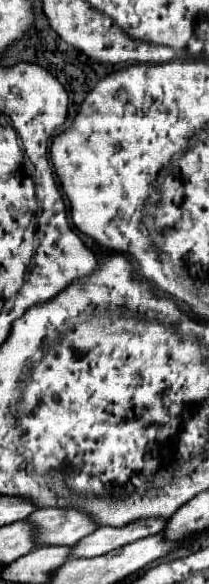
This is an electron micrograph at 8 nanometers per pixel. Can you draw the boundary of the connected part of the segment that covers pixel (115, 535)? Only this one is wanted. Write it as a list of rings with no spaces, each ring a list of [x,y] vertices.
[[[138,519],[124,527],[100,527],[80,543],[72,547],[72,559],[78,557],[98,557],[108,551],[114,551],[118,547],[124,547],[128,543],[134,543],[142,537],[154,535],[164,531],[166,519]]]

